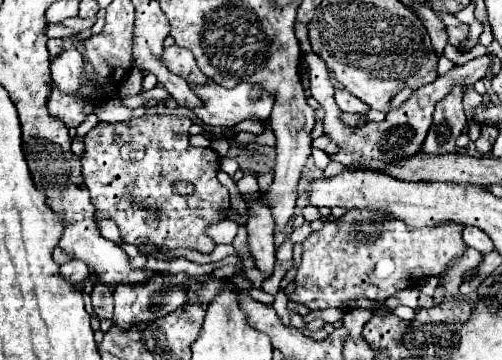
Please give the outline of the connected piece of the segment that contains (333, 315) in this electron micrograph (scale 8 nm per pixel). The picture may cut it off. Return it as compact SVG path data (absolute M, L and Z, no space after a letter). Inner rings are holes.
M328 308L325 310L309 311L309 313L303 318L306 321L306 323L309 323L319 317L324 319L325 323L334 323L339 319L343 319L344 312L336 308Z

